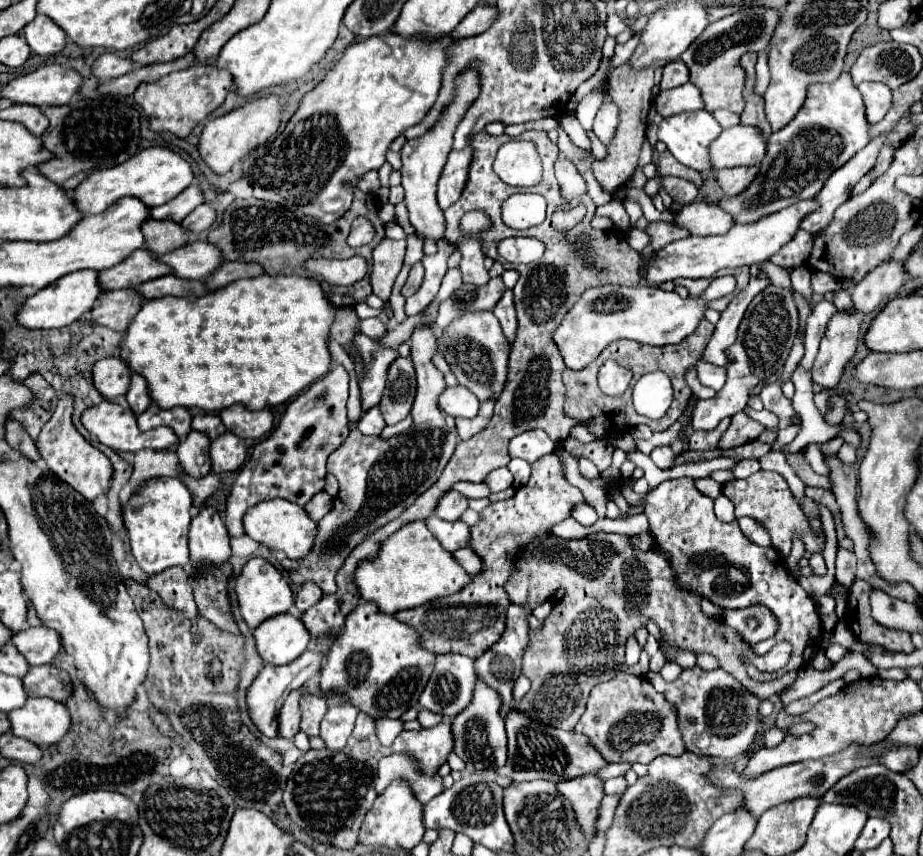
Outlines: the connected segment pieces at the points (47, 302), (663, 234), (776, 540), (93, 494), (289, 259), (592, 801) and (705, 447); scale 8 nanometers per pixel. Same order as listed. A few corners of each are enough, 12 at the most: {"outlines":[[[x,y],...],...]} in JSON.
{"outlines":[[[75,271],[29,297],[29,329],[65,327],[103,295],[97,271]],[[665,221],[649,223],[653,251],[689,237],[683,227]],[[761,470],[725,483],[737,519],[769,531],[775,551],[823,547],[779,473]],[[73,399],[41,429],[47,467],[87,501],[109,491],[111,461],[75,429]],[[355,187],[335,223],[261,199],[235,199],[209,243],[225,261],[307,275],[307,259],[349,259],[353,219],[385,237],[373,193]],[[583,775],[557,784],[587,837],[595,833],[603,783]],[[723,419],[716,429],[691,434],[688,448],[709,451],[717,447],[719,437],[731,423]]]}

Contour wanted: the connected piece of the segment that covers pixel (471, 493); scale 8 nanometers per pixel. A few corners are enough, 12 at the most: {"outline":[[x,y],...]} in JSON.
{"outline":[[457,483],[455,489],[469,499],[485,499],[491,495],[483,485]]}

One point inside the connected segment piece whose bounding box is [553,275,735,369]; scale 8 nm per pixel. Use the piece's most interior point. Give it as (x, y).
(646, 314)

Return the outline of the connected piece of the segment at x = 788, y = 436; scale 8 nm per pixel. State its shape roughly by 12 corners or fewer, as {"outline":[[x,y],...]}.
{"outline":[[791,425],[777,433],[773,449],[779,449],[795,439],[799,425]]}

